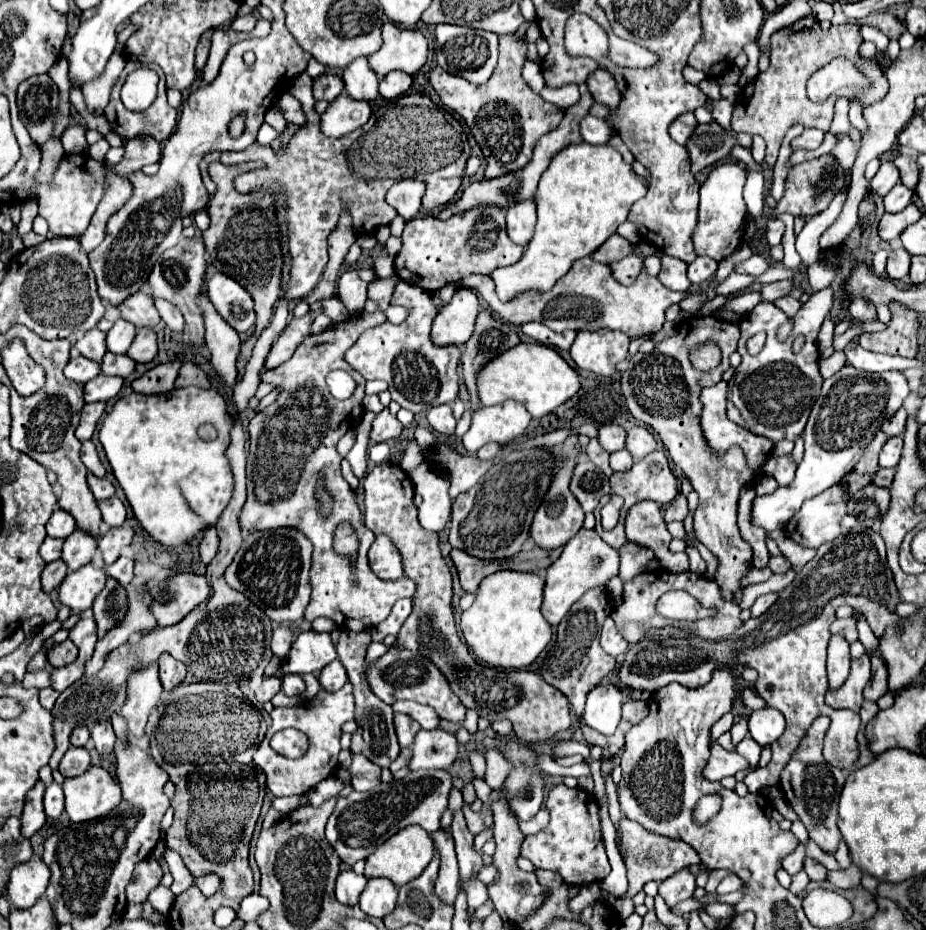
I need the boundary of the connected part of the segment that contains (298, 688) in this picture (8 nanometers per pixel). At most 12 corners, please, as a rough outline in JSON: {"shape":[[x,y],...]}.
{"shape":[[283,675],[281,691],[287,697],[301,695],[301,675]]}

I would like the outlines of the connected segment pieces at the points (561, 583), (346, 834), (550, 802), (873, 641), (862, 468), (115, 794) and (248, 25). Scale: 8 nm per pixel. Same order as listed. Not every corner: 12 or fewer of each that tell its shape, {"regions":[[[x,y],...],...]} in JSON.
{"regions":[[[581,529],[547,569],[543,617],[619,575],[619,551]],[[443,769],[337,797],[327,841],[353,867],[407,825],[441,827]],[[559,783],[551,821],[521,857],[569,885],[603,881],[611,865],[595,797]],[[865,617],[857,621],[859,641],[875,653],[879,639],[871,633]],[[879,431],[865,449],[857,473],[875,473],[879,469],[877,455],[887,441]],[[89,767],[63,783],[71,823],[105,817],[121,803],[119,781]],[[253,13],[237,17],[231,23],[235,31],[249,31],[255,27]]]}

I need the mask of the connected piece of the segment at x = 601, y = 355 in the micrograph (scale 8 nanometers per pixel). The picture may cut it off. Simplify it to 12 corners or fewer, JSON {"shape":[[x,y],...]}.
{"shape":[[611,329],[579,331],[577,367],[609,377],[627,359],[629,337]]}

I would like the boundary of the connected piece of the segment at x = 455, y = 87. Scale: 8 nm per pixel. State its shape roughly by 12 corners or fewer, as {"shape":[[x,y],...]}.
{"shape":[[499,35],[487,83],[431,69],[465,119],[485,179],[525,167],[563,109],[523,81],[525,39]]}

